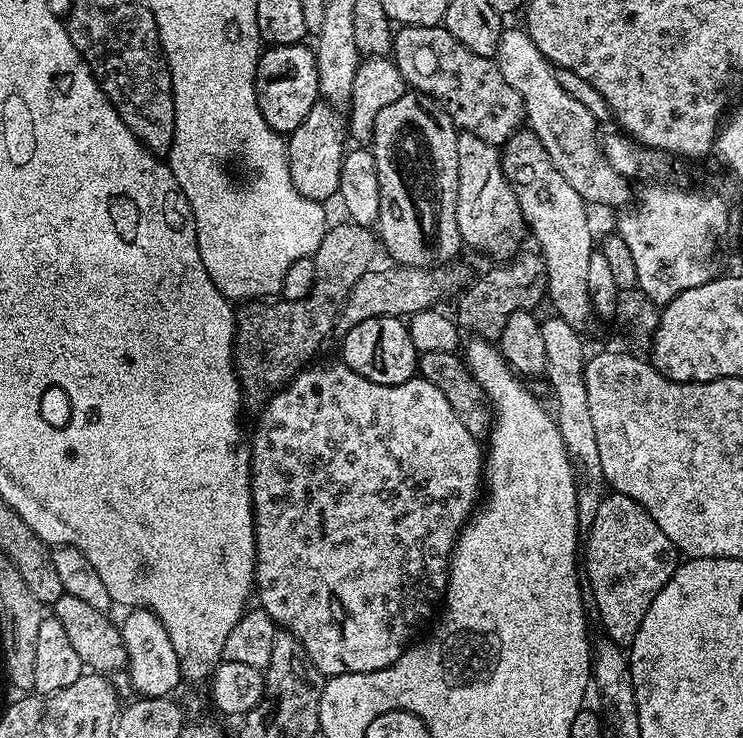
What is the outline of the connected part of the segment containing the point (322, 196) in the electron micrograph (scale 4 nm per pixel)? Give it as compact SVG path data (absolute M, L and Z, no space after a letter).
M318 102L306 114L302 126L294 130L286 140L288 146L288 165L290 178L294 182L294 190L302 194L302 198L328 202L340 191L340 175L346 151L346 124L335 107L327 102Z

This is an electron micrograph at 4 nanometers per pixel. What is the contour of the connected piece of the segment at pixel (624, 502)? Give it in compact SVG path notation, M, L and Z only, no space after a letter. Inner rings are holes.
M609 491L607 495L596 508L592 529L589 532L587 529L586 539L582 544L582 568L586 573L587 587L588 584L592 587L592 600L596 603L596 612L600 615L601 626L604 627L603 635L614 641L619 648L627 650L632 647L634 634L638 634L638 626L642 626L642 618L646 618L646 610L650 610L650 602L654 602L658 590L662 590L662 586L666 586L666 582L675 574L678 553L670 538L662 534L658 522L650 518L650 514L641 504L626 498L620 492Z

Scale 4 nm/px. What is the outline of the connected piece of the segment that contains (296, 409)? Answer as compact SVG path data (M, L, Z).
M342 362L336 364L316 364L305 367L303 370L293 376L292 381L287 384L280 392L275 392L270 399L263 405L264 413L256 420L256 429L252 432L252 440L250 439L250 459L252 461L252 525L254 526L254 534L256 535L256 575L254 577L254 592L260 600L259 607L264 609L266 614L270 614L270 618L283 631L292 632L294 638L298 638L298 642L302 642L302 646L306 650L306 654L310 658L310 662L314 662L314 666L319 670L325 678L329 676L337 676L338 674L358 674L359 672L373 672L374 670L382 670L386 666L390 666L400 655L404 653L404 649L413 643L412 635L416 632L416 627L427 618L432 612L432 607L441 603L444 591L448 588L448 570L452 558L452 549L456 547L456 539L460 537L461 530L468 523L473 512L476 511L482 500L482 481L484 478L484 457L481 441L474 434L470 434L470 430L466 430L466 426L462 426L462 418L458 418L458 414L454 414L454 410L450 406L450 402L446 402L444 395L439 392L438 386L426 382L423 378L413 378L402 382L401 384L379 384L378 382L370 382L366 378L362 378L362 374L358 374L354 370L350 370Z

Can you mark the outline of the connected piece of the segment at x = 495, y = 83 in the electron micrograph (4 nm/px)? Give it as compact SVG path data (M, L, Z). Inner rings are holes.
M443 26L401 27L392 41L391 55L407 87L439 102L460 132L469 132L482 138L482 142L503 146L525 123L522 98L518 98L518 90L514 90L514 86L502 78L502 70L496 65L495 59L474 54L474 50L466 50L466 46L462 46L462 42L458 42L458 38L454 38L454 34L450 34Z

